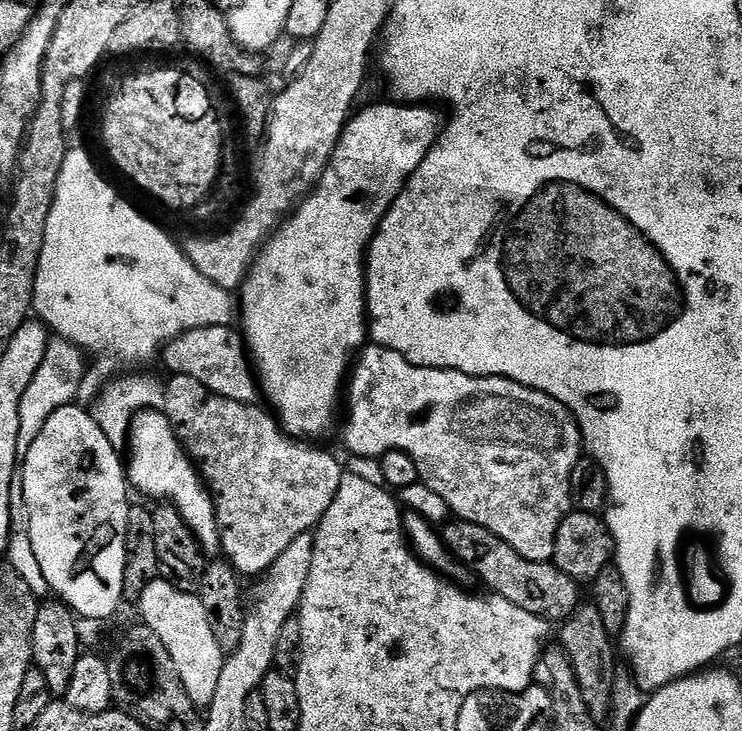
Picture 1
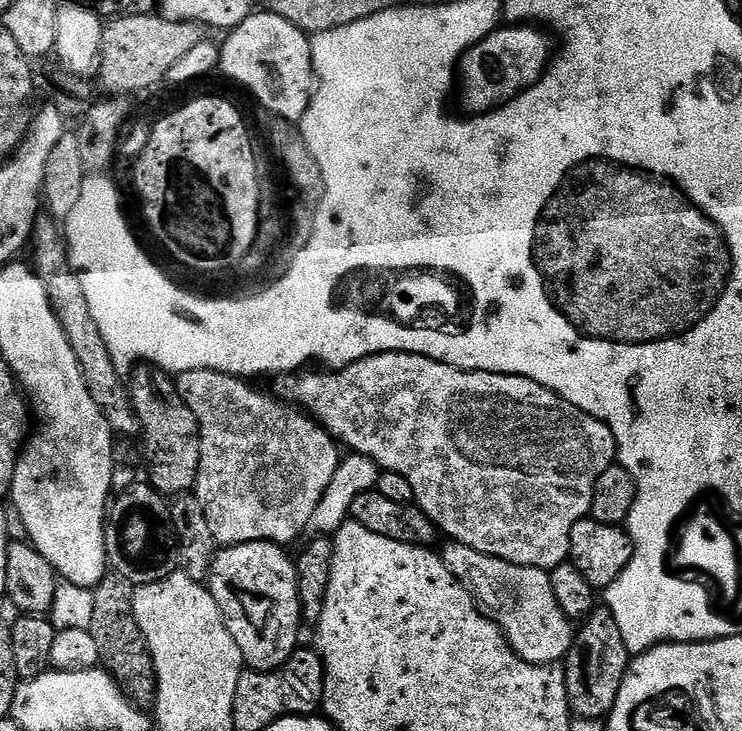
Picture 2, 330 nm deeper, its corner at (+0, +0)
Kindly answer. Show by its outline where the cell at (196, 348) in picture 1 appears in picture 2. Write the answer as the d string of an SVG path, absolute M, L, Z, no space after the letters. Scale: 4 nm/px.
M383 352L377 356L367 356L347 364L345 368L335 370L301 370L295 374L280 374L275 377L275 395L285 404L295 406L307 414L321 428L327 430L336 441L349 453L365 456L373 460L380 469L394 474L402 474L406 482L410 482L410 490L416 507L422 509L441 533L448 535L449 541L470 546L470 550L478 550L478 554L490 554L494 558L502 558L502 562L510 562L514 566L530 566L551 570L569 559L570 530L592 511L592 495L598 478L602 473L617 463L614 434L610 434L610 426L606 426L593 416L587 416L582 410L570 406L558 394L554 394L546 386L521 376L507 376L493 372L467 372L413 352Z

